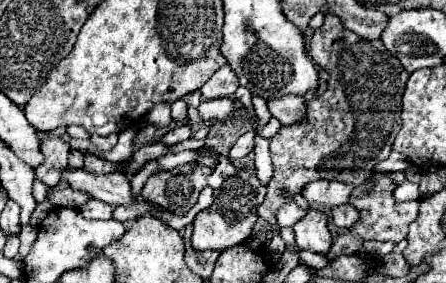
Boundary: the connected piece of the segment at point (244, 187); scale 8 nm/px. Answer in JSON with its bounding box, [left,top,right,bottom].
[190,169,266,251]

